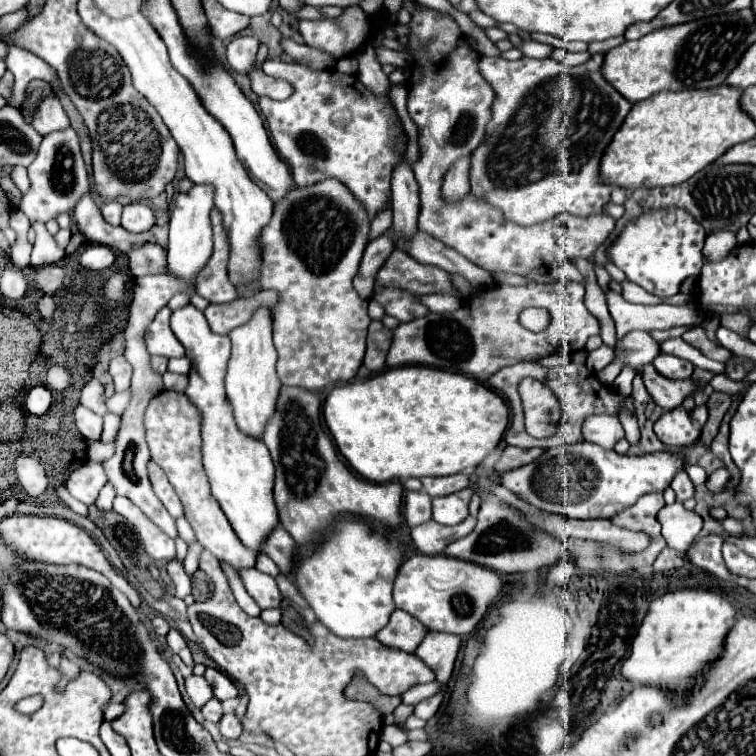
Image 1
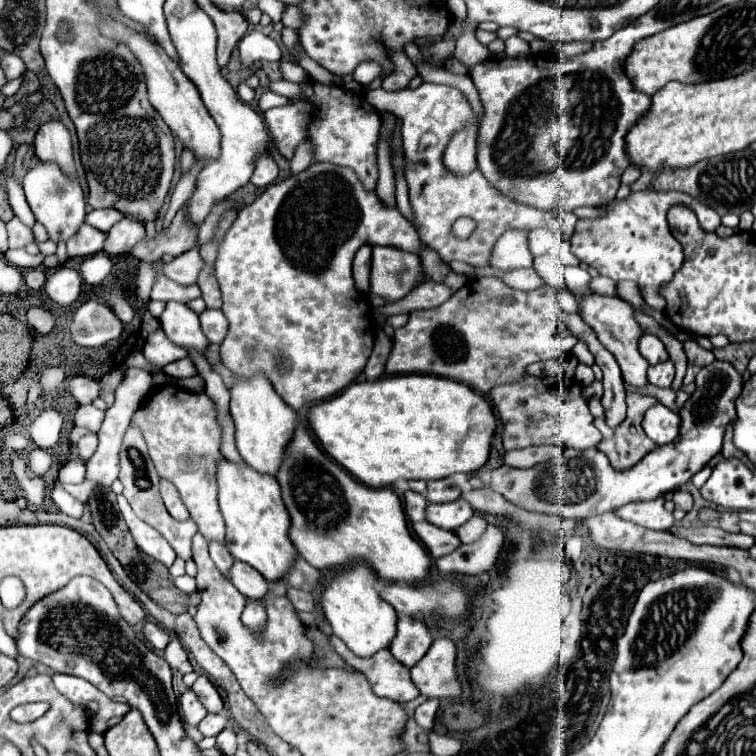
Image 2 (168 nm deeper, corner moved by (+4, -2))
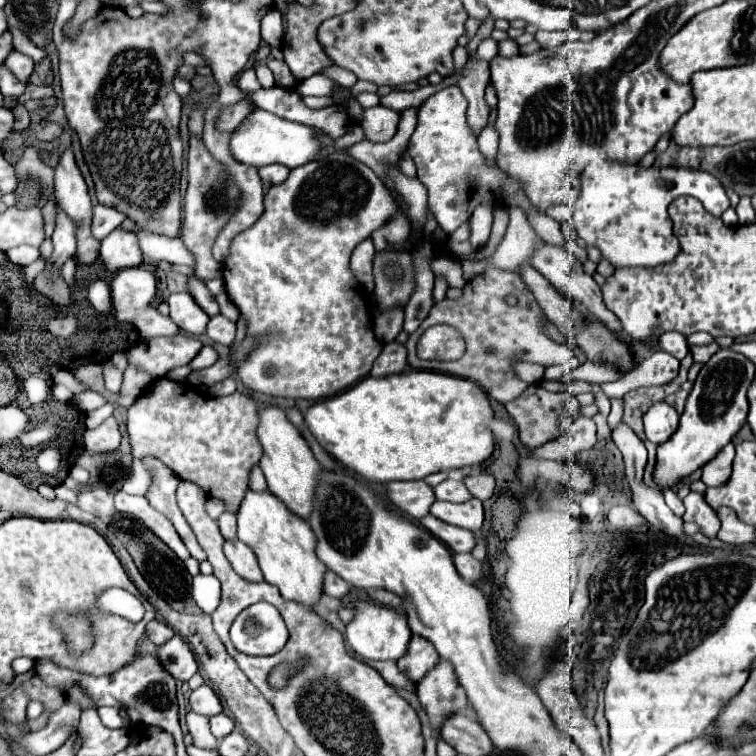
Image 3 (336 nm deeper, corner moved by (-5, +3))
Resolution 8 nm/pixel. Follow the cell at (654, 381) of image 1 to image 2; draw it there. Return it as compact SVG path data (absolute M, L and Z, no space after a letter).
M588 295L588 297L582 297L578 299L580 303L580 315L582 319L596 331L600 343L616 357L620 369L622 369L622 377L628 385L634 385L634 387L646 387L648 385L648 379L646 379L646 371L648 371L648 363L646 359L642 359L642 355L638 353L638 335L642 335L638 323L634 321L634 315L632 315L632 307L618 299L618 297L604 297L604 295Z

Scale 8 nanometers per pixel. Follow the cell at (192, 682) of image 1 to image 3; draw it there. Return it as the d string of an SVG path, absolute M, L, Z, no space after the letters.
M195 712L187 714L187 728L189 728L189 734L193 736L193 744L197 748L217 750L217 740L213 738L207 722L209 722L209 718L203 718L201 714L195 714Z

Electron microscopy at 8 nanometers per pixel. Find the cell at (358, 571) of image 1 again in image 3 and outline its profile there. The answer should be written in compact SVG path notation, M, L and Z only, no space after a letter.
M359 602L355 608L355 618L347 624L347 642L351 648L365 660L393 660L397 662L399 658L405 656L409 640L411 640L411 630L407 626L407 620L397 612L387 606L375 606L373 602Z

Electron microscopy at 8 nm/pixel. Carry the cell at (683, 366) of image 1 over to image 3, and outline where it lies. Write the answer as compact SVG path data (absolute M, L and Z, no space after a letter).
M655 350L649 358L639 362L631 374L625 374L617 382L601 384L601 388L609 398L623 398L627 392L641 386L665 386L677 376L677 372L679 360L665 350Z

